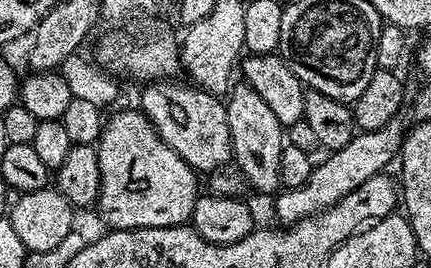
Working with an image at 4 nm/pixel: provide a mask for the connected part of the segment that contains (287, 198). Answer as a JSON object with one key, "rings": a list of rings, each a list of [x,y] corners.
{"rings":[[[404,113],[396,114],[387,124],[383,124],[383,128],[378,130],[364,131],[360,136],[355,136],[343,148],[332,151],[322,162],[318,161],[313,167],[311,176],[307,180],[307,184],[303,184],[294,190],[282,189],[276,195],[277,201],[277,218],[278,223],[292,224],[305,217],[306,214],[317,214],[321,210],[326,210],[328,206],[334,206],[336,202],[341,200],[343,196],[347,196],[347,192],[357,190],[359,184],[363,184],[363,180],[371,180],[371,176],[382,173],[386,169],[385,165],[389,161],[396,159],[401,152],[402,142],[406,138],[407,123],[405,124],[406,115]]]}

